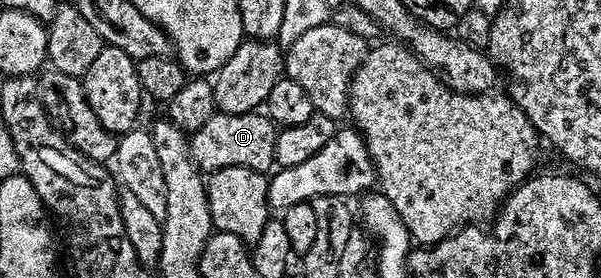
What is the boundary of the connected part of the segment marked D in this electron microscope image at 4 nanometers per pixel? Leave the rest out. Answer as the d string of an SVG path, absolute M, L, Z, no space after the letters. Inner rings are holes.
M261 111L243 115L214 112L213 117L207 119L207 123L203 123L203 127L199 127L199 131L195 131L188 138L189 155L193 159L193 164L206 174L236 165L246 165L255 171L268 174L275 165L277 131L278 126Z

